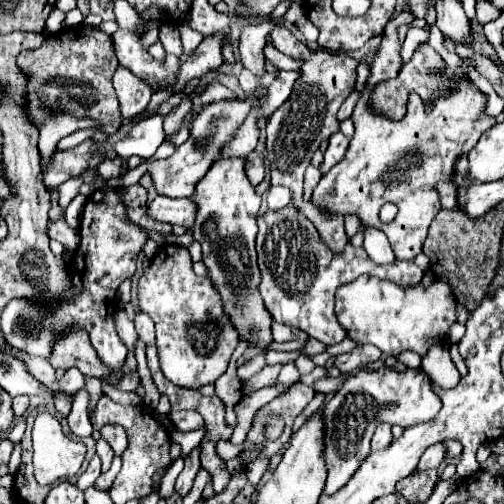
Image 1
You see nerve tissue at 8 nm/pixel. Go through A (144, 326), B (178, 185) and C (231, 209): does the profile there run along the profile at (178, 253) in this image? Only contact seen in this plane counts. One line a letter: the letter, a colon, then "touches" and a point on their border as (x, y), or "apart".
A: touches (152, 320)
B: apart
C: touches (222, 307)

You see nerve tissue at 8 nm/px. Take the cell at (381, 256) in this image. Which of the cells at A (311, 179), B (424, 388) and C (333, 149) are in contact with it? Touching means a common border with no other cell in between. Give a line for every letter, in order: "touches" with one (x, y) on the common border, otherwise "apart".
A: apart
B: apart
C: apart

